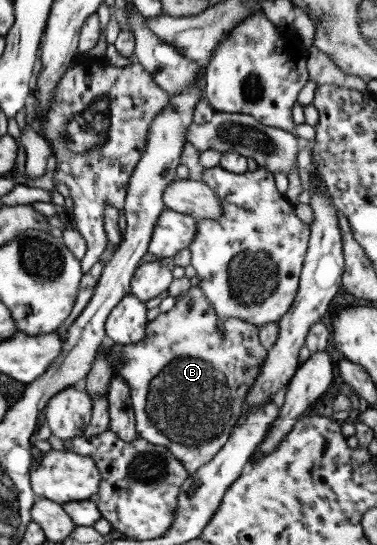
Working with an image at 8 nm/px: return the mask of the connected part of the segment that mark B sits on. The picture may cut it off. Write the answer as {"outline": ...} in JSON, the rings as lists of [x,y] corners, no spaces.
{"outline":[[[192,286],[184,297],[164,314],[158,314],[147,322],[144,339],[140,343],[106,347],[111,356],[112,376],[120,376],[129,390],[129,402],[133,408],[138,438],[148,444],[162,446],[177,458],[187,473],[194,473],[220,451],[231,429],[244,412],[244,399],[256,376],[262,372],[266,350],[257,338],[257,328],[242,320],[222,322],[224,333],[218,333],[218,316],[202,294],[200,287]]]}

